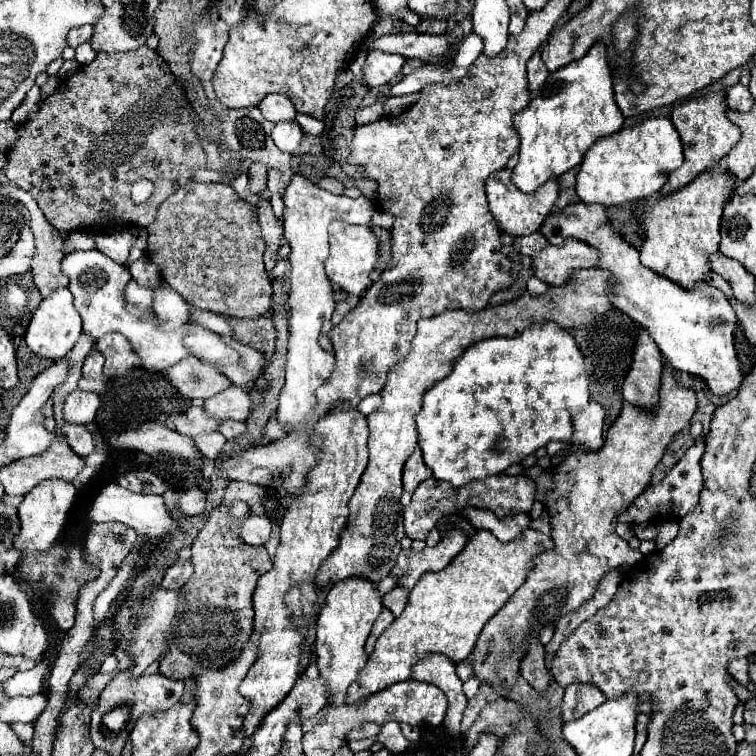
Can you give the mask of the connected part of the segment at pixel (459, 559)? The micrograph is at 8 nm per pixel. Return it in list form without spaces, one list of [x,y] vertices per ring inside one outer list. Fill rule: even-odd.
[[[479,529],[465,549],[441,571],[425,573],[409,593],[409,601],[391,627],[377,639],[375,651],[347,691],[347,701],[357,703],[393,683],[411,677],[411,667],[429,653],[443,653],[453,663],[467,659],[483,625],[507,603],[523,585],[535,557],[553,549],[553,539],[535,529],[527,529],[513,541],[501,543],[491,531]]]

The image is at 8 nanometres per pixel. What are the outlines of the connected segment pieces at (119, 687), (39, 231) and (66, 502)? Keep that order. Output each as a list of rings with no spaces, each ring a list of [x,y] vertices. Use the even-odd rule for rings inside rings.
[[[121,671],[117,673],[111,683],[101,691],[99,695],[99,701],[97,701],[97,707],[95,711],[91,713],[91,729],[89,729],[89,735],[91,735],[91,743],[93,743],[93,749],[95,751],[105,751],[107,745],[99,745],[99,735],[101,735],[101,729],[103,729],[103,715],[113,711],[115,707],[129,707],[129,721],[127,721],[127,731],[133,729],[135,721],[143,715],[143,713],[157,713],[157,711],[167,711],[171,709],[183,695],[183,681],[173,681],[173,679],[167,679],[163,677],[161,673],[155,673],[155,675],[141,675],[137,679],[129,679],[129,673],[127,671]]]
[[[3,183],[3,193],[21,201],[33,221],[33,233],[35,233],[35,261],[33,261],[33,279],[37,289],[43,297],[49,297],[55,289],[67,285],[67,277],[61,271],[61,259],[63,259],[63,239],[61,235],[47,223],[45,215],[41,213],[37,201],[31,197],[31,193]]]
[[[51,479],[51,481],[43,481],[41,485],[33,487],[21,501],[17,515],[19,515],[19,523],[21,523],[21,531],[15,535],[15,549],[21,551],[21,555],[27,555],[29,551],[47,551],[55,539],[59,537],[65,521],[67,521],[67,513],[75,501],[77,489],[65,481],[59,479]]]

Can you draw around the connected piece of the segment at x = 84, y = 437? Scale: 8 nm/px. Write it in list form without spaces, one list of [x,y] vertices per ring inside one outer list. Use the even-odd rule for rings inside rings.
[[[65,423],[63,431],[65,431],[65,435],[67,435],[69,445],[73,447],[73,451],[75,451],[79,457],[87,457],[87,455],[95,449],[95,437],[89,433],[89,429],[87,429],[85,425]]]

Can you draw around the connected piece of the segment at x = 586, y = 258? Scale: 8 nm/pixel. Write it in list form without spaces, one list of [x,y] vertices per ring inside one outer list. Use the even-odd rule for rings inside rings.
[[[567,239],[565,245],[549,245],[533,257],[533,269],[539,279],[549,285],[565,285],[579,269],[599,265],[599,251],[577,239]]]

